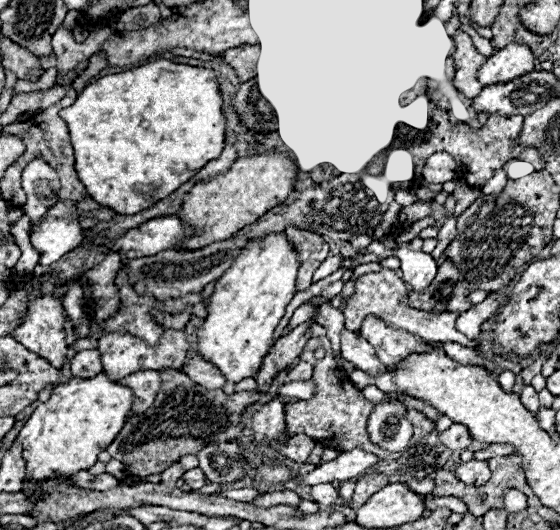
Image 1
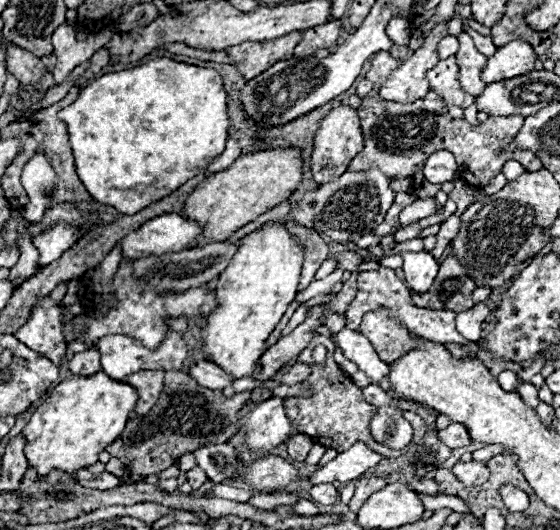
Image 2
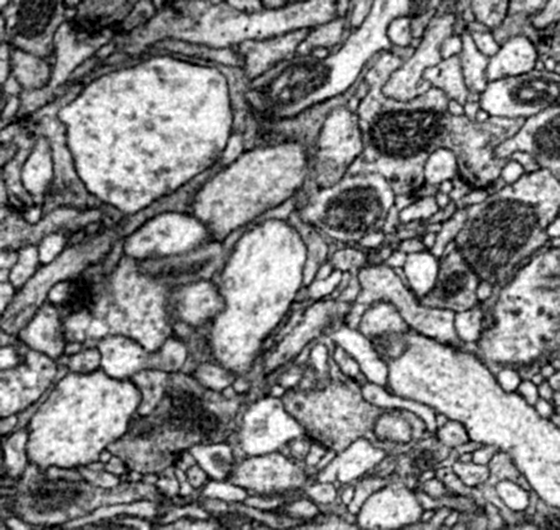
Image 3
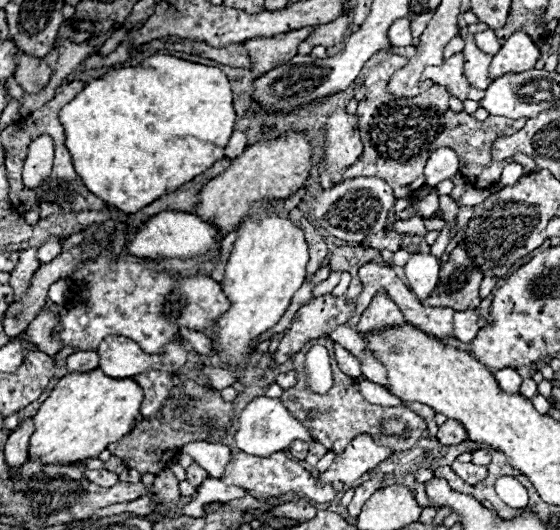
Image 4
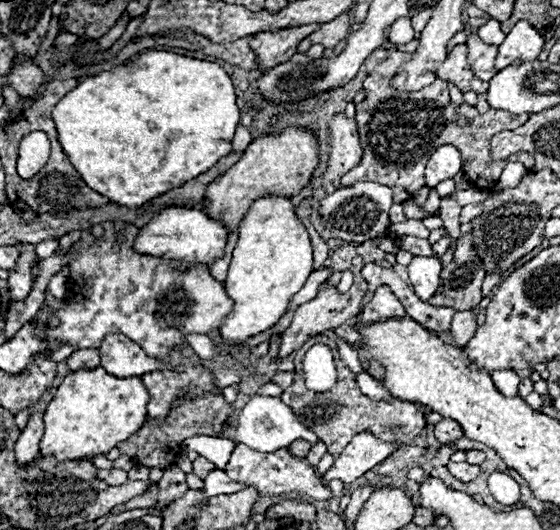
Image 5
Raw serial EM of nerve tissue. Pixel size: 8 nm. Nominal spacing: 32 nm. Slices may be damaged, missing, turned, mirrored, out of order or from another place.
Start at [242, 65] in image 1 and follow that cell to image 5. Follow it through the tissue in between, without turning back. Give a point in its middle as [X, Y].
[272, 48]

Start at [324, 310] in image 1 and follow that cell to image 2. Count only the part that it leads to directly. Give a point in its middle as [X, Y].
[335, 322]

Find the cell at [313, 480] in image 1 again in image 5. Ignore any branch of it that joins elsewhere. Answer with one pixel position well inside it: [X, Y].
[365, 451]

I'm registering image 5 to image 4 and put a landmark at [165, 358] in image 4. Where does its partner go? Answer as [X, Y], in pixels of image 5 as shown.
[166, 359]

